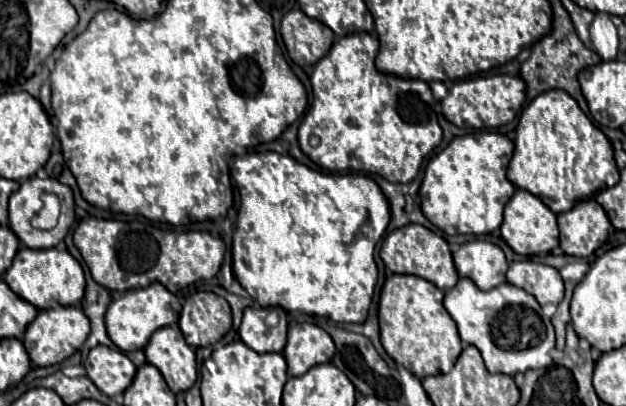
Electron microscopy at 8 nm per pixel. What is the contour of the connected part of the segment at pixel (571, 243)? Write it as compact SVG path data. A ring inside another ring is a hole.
M580 201L574 209L558 215L560 247L566 255L588 257L608 237L610 221L606 211L594 201Z

